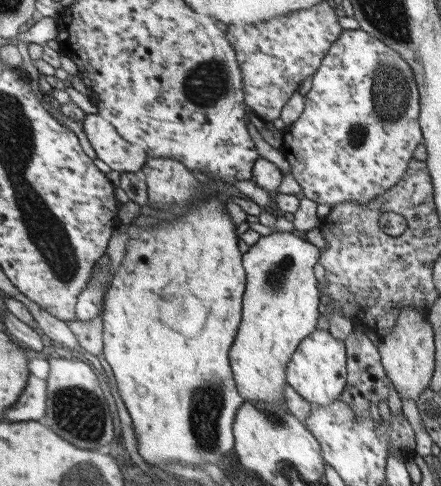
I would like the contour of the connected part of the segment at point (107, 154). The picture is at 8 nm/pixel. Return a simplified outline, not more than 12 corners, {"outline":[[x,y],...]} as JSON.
{"outline":[[86,114],[84,132],[98,159],[116,172],[138,172],[144,149],[110,121]]}

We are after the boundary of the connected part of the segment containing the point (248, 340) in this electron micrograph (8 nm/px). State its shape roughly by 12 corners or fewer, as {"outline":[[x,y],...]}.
{"outline":[[274,231],[244,254],[229,363],[246,401],[284,402],[316,331],[314,243]]}

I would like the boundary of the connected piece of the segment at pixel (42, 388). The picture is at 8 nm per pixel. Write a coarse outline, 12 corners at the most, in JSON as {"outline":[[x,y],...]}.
{"outline":[[30,376],[26,396],[4,418],[40,420],[46,414],[46,380]]}

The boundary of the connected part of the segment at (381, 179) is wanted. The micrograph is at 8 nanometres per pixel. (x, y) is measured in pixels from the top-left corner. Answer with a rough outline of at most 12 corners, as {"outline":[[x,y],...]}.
{"outline":[[343,30],[283,155],[317,204],[401,183],[416,147],[410,64]]}

